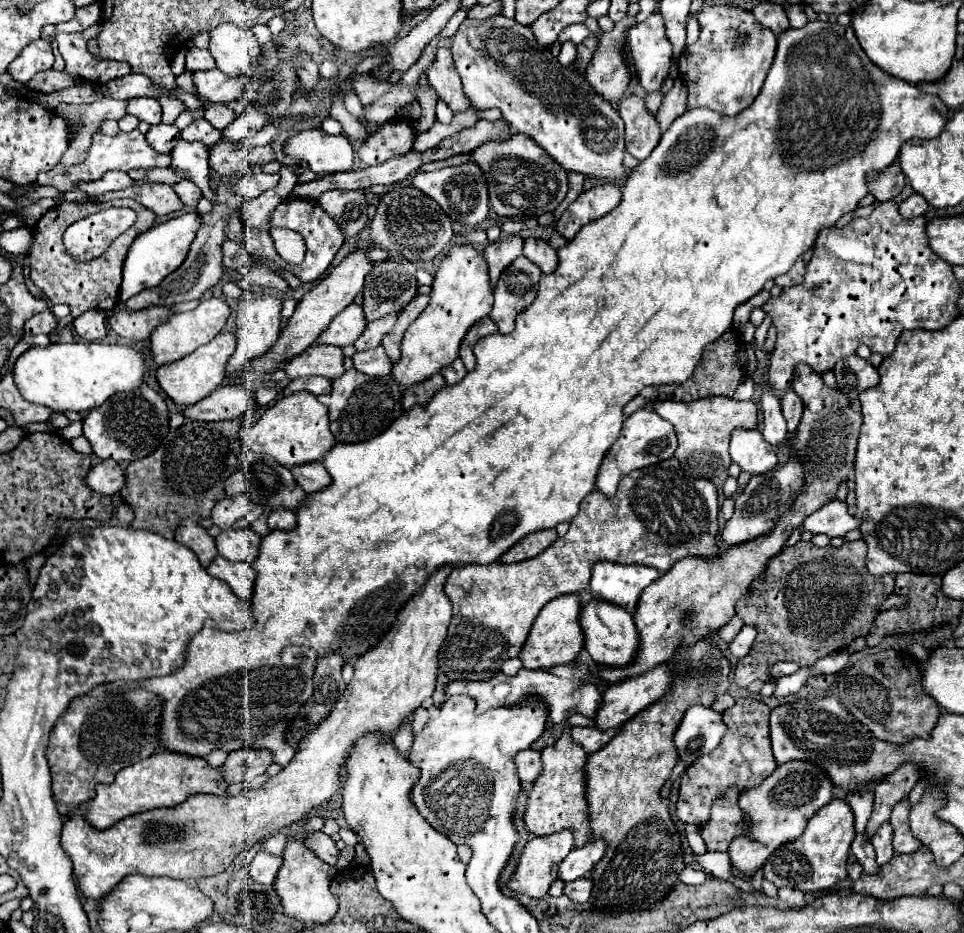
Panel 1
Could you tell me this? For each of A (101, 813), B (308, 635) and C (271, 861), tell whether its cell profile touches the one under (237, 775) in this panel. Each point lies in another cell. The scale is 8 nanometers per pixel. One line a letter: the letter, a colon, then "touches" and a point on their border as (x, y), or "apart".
A: touches (224, 775)
B: touches (255, 748)
C: apart

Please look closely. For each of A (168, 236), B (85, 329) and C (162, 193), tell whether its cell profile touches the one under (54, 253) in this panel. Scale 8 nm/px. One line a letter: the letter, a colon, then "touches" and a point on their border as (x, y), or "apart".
A: touches (125, 257)
B: touches (91, 309)
C: touches (129, 198)

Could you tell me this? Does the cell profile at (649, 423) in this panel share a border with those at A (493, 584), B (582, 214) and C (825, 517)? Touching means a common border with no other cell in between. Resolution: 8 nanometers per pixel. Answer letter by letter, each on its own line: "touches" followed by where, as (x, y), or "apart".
A: touches (628, 474)
B: apart
C: apart

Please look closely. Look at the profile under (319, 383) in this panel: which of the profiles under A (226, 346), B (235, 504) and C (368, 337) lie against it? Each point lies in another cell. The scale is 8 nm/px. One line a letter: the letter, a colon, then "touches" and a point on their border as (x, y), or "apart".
A: apart
B: apart
C: apart

